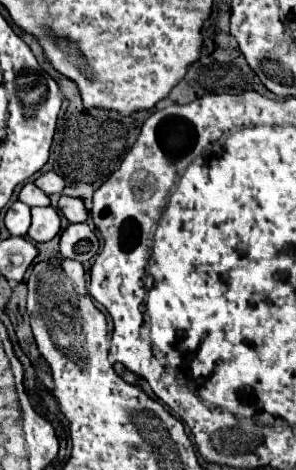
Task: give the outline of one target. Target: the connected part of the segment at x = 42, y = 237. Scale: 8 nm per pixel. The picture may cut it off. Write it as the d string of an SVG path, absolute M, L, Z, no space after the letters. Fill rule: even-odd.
M47 206L47 208L31 208L31 214L33 214L33 224L29 228L31 240L49 242L59 234L61 218L51 206Z

